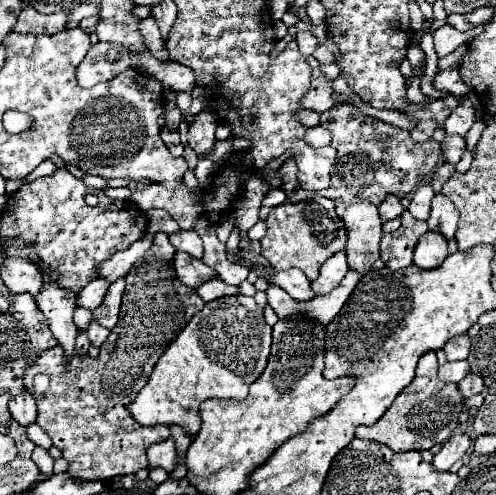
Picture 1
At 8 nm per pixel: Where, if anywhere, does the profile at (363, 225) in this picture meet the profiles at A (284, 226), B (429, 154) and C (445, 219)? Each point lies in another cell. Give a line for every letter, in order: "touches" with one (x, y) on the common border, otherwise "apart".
A: touches (340, 218)
B: touches (357, 201)
C: apart

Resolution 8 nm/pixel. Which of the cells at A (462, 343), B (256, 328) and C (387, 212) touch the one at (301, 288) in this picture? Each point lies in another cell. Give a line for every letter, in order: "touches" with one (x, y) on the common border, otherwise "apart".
A: apart
B: apart
C: apart

